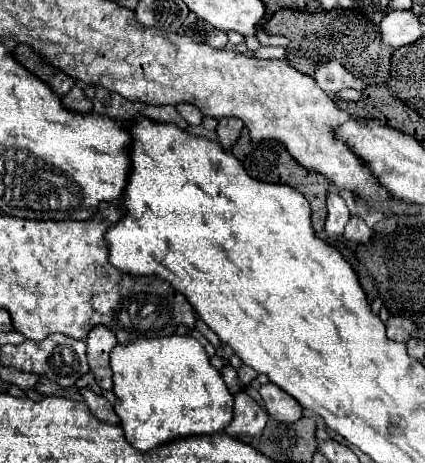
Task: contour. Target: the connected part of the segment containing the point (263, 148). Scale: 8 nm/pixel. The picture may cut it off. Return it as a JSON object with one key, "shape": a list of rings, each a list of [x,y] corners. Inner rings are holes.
{"shape":[[[242,129],[240,139],[232,147],[232,153],[244,163],[244,169],[248,171],[250,177],[266,181],[266,183],[282,183],[282,185],[290,185],[290,187],[298,189],[308,199],[308,203],[312,205],[314,231],[316,233],[322,231],[324,219],[326,219],[326,193],[328,193],[328,187],[330,187],[330,183],[326,181],[326,177],[300,167],[290,157],[290,153],[284,149],[284,145],[280,145],[280,143],[268,143],[268,141],[264,141],[264,143],[252,143],[250,137],[248,137],[248,129]]]}

